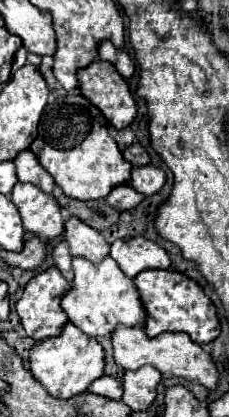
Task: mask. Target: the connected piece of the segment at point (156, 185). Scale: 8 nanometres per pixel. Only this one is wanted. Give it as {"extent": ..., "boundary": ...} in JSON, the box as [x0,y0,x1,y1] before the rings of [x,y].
{"extent":[131,165,167,195],"boundary":[[[153,165],[135,167],[131,171],[131,185],[135,189],[139,189],[139,193],[143,193],[143,195],[155,195],[157,191],[161,191],[165,181],[167,181],[165,171],[161,171],[159,167],[153,167]]]}

